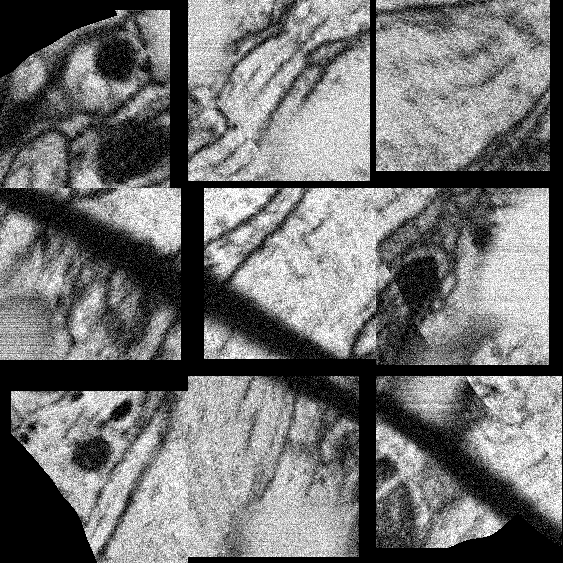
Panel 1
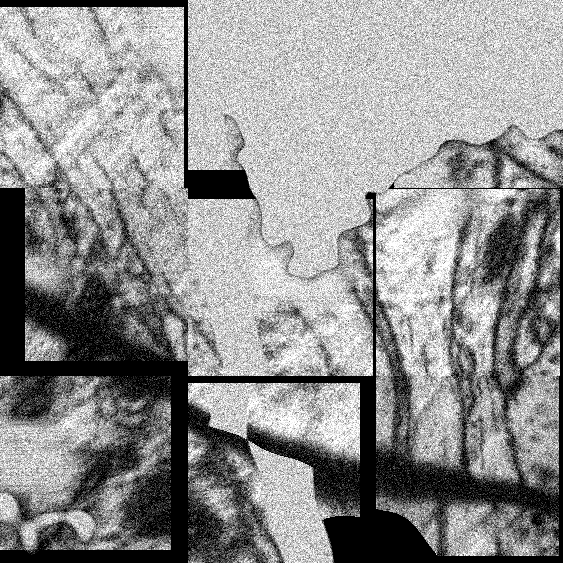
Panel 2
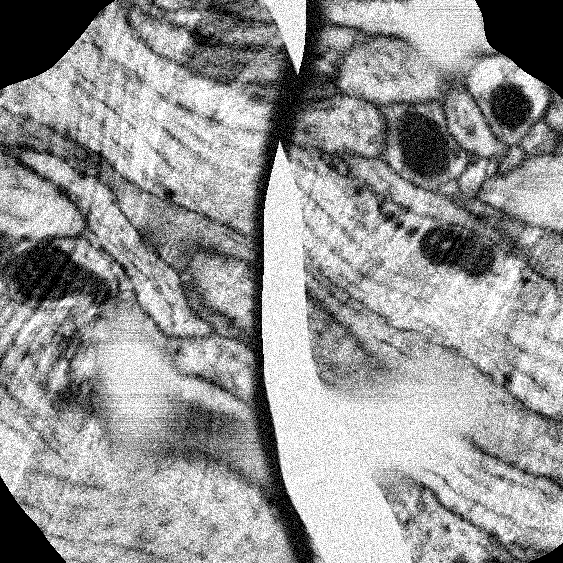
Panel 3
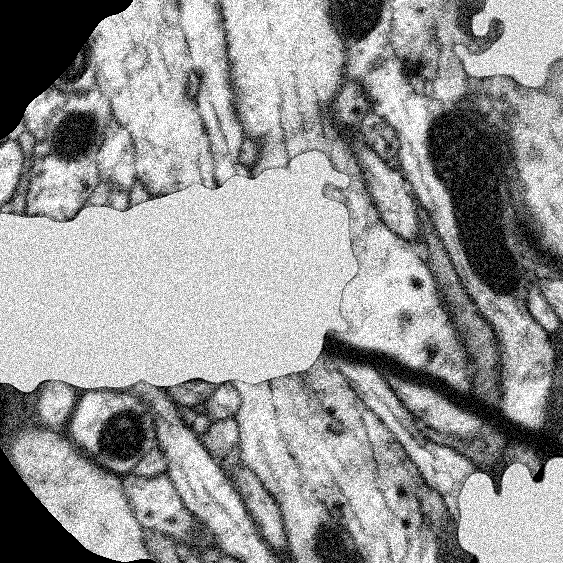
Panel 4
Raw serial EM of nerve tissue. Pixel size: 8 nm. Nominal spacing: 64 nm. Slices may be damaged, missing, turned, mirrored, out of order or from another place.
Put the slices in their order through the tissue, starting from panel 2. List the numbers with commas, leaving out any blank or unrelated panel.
2, 1, 4, 3

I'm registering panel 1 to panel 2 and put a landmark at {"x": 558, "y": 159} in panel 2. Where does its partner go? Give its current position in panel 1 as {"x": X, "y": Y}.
{"x": 38, "y": 171}

